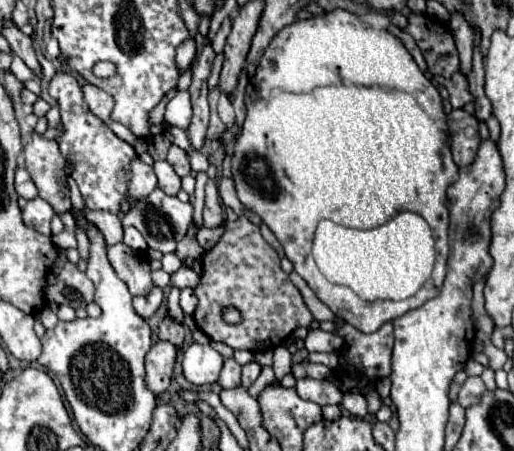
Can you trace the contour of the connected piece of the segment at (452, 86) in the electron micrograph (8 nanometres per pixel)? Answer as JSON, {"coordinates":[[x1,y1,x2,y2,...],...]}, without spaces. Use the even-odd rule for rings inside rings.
{"coordinates":[[456,72,448,82,446,82,444,78,440,78,440,80,436,78,436,82,442,84,442,86,448,90,452,108,462,108,464,104,468,104,468,102,474,100,472,94,468,92,468,80,466,80,466,76,460,74,460,72]]}

